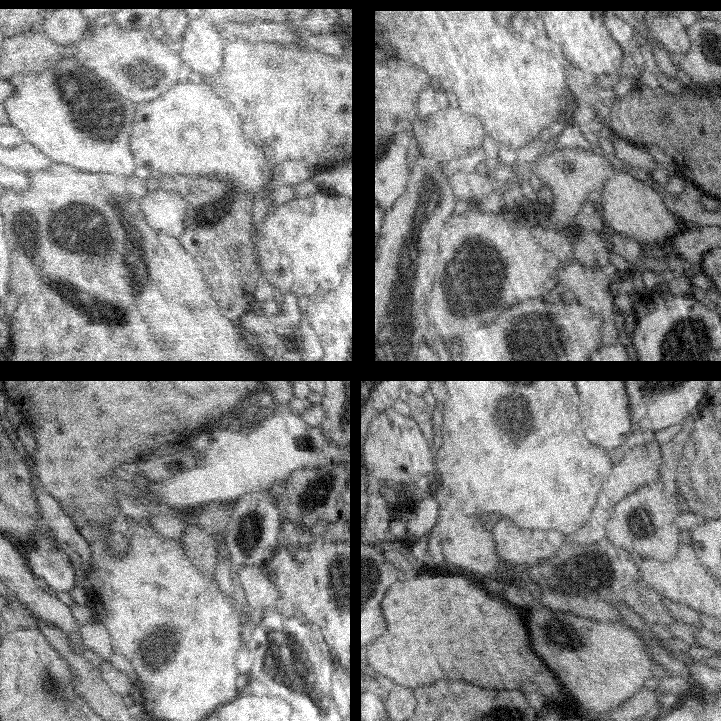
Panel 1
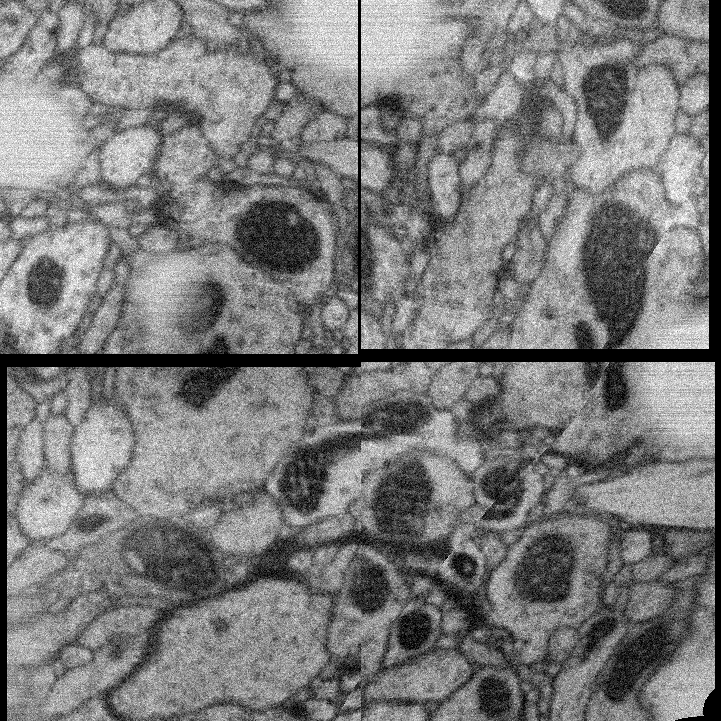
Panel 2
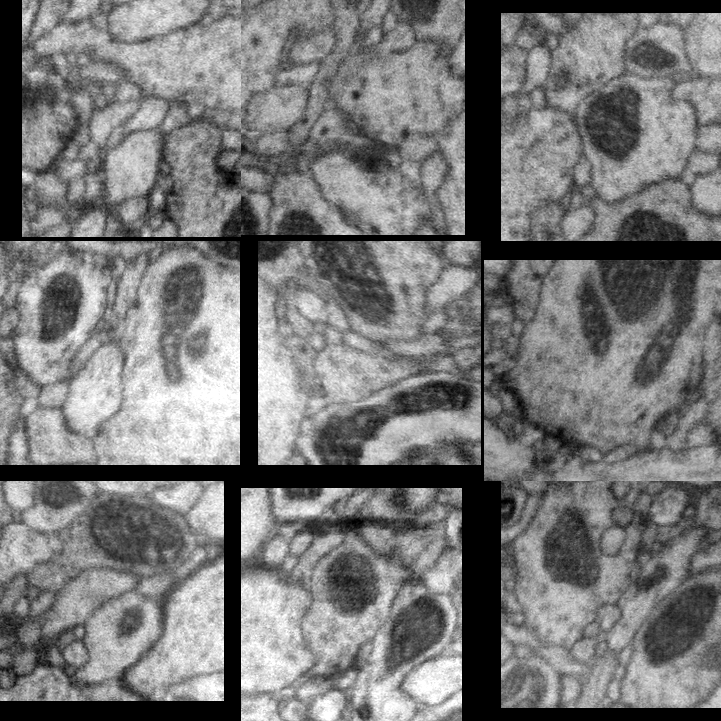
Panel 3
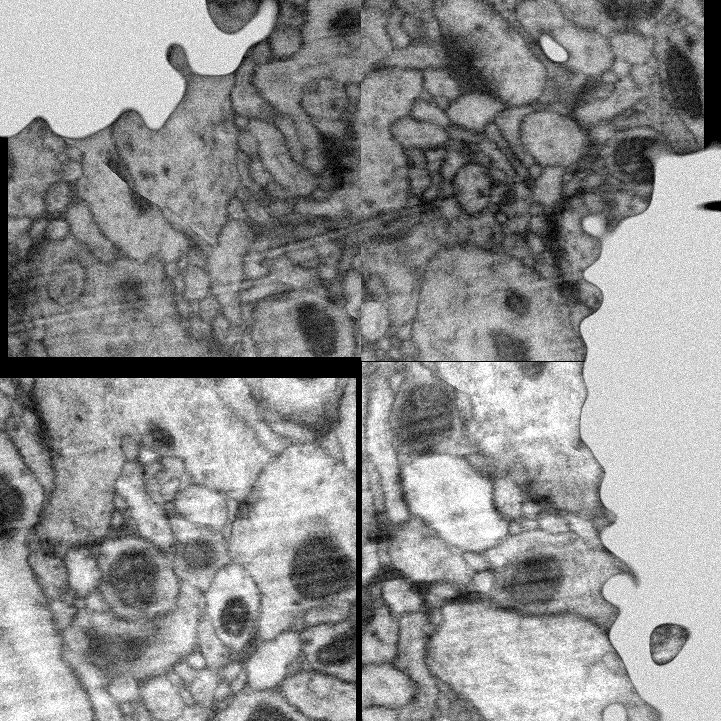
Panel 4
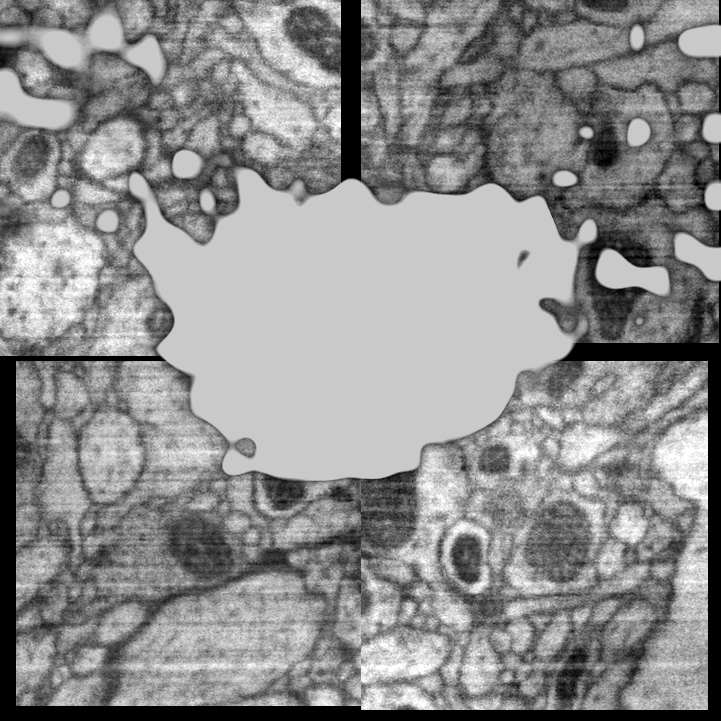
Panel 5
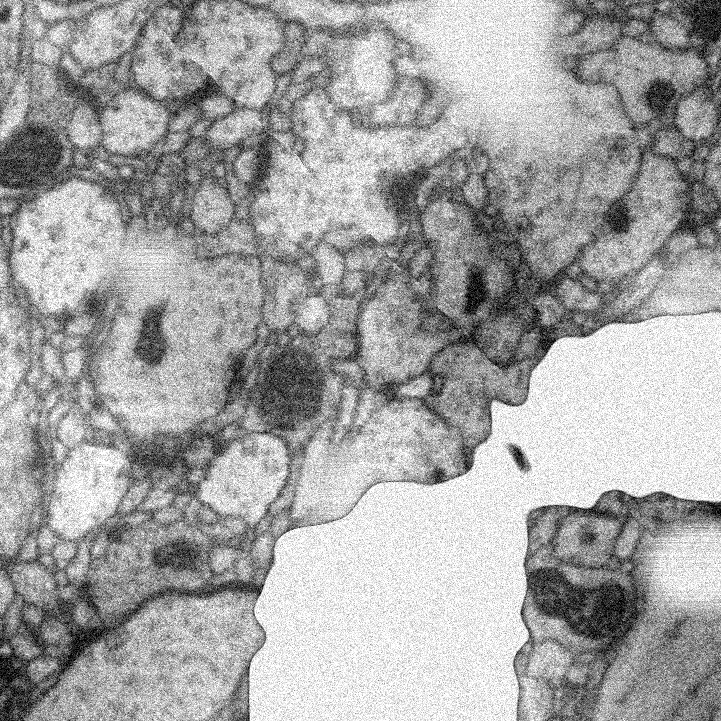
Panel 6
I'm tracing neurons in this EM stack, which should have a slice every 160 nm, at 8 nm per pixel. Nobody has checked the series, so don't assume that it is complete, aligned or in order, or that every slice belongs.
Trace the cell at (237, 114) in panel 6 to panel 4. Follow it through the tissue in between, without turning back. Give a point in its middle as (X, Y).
(412, 133)

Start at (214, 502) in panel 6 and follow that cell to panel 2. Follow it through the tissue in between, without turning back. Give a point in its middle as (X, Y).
(321, 474)

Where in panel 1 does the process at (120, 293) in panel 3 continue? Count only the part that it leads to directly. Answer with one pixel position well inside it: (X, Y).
(590, 284)

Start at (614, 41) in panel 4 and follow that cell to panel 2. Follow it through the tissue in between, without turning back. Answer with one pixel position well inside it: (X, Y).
(71, 18)

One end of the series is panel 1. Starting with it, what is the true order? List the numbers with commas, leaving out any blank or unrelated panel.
1, 3, 2, 5, 4, 6

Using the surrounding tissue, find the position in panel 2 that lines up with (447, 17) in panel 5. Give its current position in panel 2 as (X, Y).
(464, 6)

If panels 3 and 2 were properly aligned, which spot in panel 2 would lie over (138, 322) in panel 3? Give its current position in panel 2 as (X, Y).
(137, 323)

